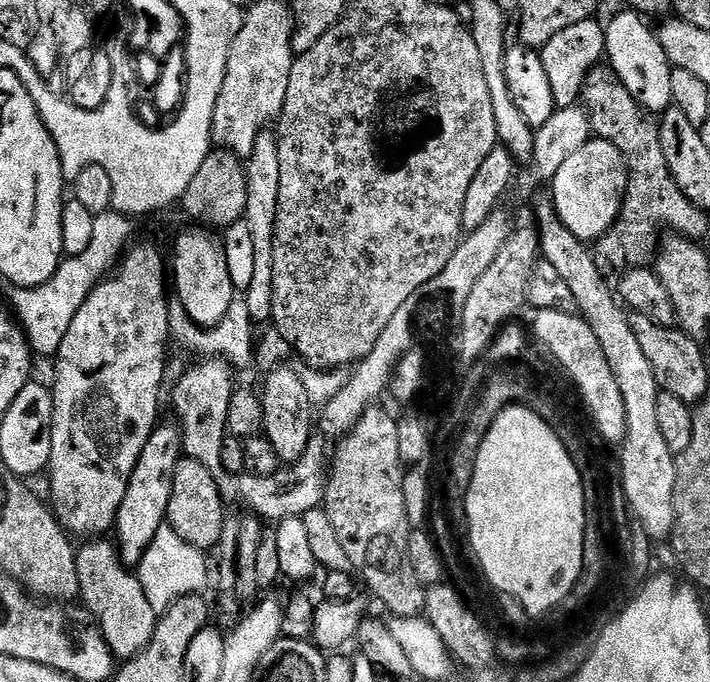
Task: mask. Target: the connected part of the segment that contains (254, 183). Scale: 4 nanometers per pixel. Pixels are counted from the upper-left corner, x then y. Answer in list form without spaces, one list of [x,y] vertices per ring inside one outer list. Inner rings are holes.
[[[271,131],[258,134],[246,157],[246,210],[244,221],[254,238],[254,269],[250,286],[244,290],[244,301],[254,324],[267,323],[273,308],[274,222],[278,214],[278,186],[282,183],[282,166],[278,166],[278,142]]]

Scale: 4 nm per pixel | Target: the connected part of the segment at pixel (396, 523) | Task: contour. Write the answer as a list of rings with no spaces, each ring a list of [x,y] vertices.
[[[370,406],[356,421],[351,432],[335,445],[330,456],[330,471],[324,482],[323,509],[328,515],[328,527],[334,530],[346,558],[350,558],[355,575],[389,608],[392,616],[420,616],[424,611],[425,585],[414,578],[414,566],[408,557],[408,539],[414,531],[406,518],[406,498],[402,498],[402,478],[398,454],[398,420],[380,406]]]

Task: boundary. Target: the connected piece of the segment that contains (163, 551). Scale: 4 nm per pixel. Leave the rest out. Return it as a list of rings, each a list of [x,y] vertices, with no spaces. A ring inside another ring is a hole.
[[[167,526],[158,530],[154,534],[154,542],[150,542],[150,550],[142,558],[142,562],[135,569],[134,575],[142,582],[142,590],[146,590],[146,599],[150,601],[157,614],[162,614],[178,598],[195,596],[203,593],[204,587],[210,584],[210,564],[208,568],[209,557],[203,552],[199,552],[190,542],[182,542],[178,534]]]

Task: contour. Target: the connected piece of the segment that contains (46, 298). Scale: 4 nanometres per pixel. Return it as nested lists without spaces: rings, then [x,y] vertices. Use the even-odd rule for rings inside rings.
[[[109,210],[104,213],[93,215],[92,233],[90,234],[90,246],[80,255],[69,256],[62,260],[58,270],[40,287],[19,288],[16,285],[7,287],[7,303],[15,312],[24,334],[28,340],[29,348],[37,356],[48,356],[54,358],[61,348],[62,339],[70,330],[70,323],[74,320],[78,310],[85,304],[86,298],[92,293],[92,290],[105,279],[105,276],[111,271],[111,268],[123,257],[126,249],[129,247],[132,235],[135,234],[136,228],[132,225],[134,222],[132,216],[123,216],[119,210]]]

